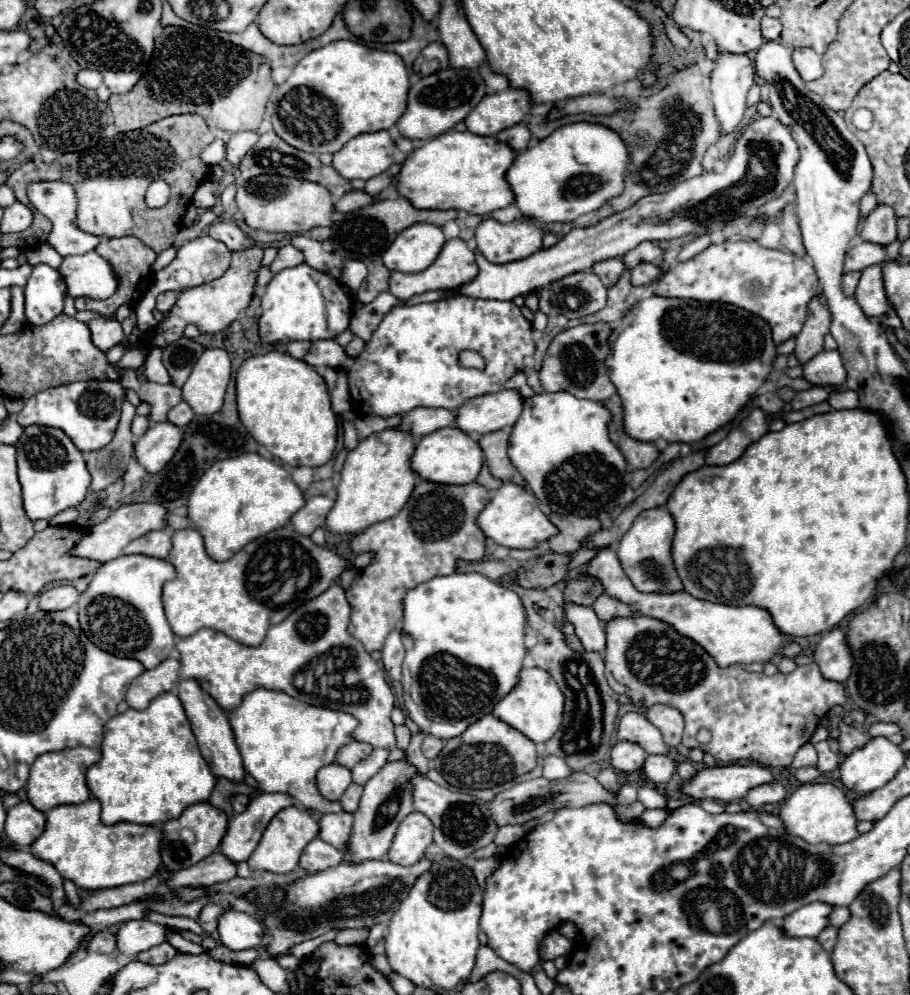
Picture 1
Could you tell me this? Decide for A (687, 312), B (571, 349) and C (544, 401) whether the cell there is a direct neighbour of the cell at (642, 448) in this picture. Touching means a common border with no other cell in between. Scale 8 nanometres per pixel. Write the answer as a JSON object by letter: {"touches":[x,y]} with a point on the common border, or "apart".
{"A":{"touches":[625,429]},"B":{"touches":[609,398]},"C":{"touches":[612,440]}}

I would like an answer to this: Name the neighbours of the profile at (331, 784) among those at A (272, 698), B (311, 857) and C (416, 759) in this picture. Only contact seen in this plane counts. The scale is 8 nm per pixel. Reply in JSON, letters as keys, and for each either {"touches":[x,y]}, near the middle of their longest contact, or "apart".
{"A":{"touches":[317,785]},"B":"apart","C":"apart"}

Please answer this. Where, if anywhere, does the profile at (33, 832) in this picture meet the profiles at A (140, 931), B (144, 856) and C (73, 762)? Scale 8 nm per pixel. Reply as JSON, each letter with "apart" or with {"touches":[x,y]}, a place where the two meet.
{"A":"apart","B":{"touches":[43,830]},"C":{"touches":[34,806]}}

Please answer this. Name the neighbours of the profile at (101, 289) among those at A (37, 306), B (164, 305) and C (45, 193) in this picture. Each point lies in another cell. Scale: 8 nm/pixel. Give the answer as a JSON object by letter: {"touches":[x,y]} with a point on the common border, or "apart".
{"A":{"touches":[64,280]},"B":"apart","C":{"touches":[79,254]}}

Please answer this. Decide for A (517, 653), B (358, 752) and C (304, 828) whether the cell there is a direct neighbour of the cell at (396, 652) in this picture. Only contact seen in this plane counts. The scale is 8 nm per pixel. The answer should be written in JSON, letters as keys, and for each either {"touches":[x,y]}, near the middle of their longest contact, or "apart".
{"A":{"touches":[401,638]},"B":"apart","C":"apart"}

